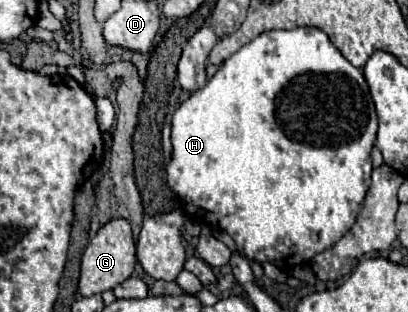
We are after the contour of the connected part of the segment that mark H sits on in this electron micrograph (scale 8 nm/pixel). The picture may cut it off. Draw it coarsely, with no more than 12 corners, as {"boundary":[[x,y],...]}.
{"boundary":[[320,28],[172,116],[168,186],[256,262],[354,224],[378,118]]}

